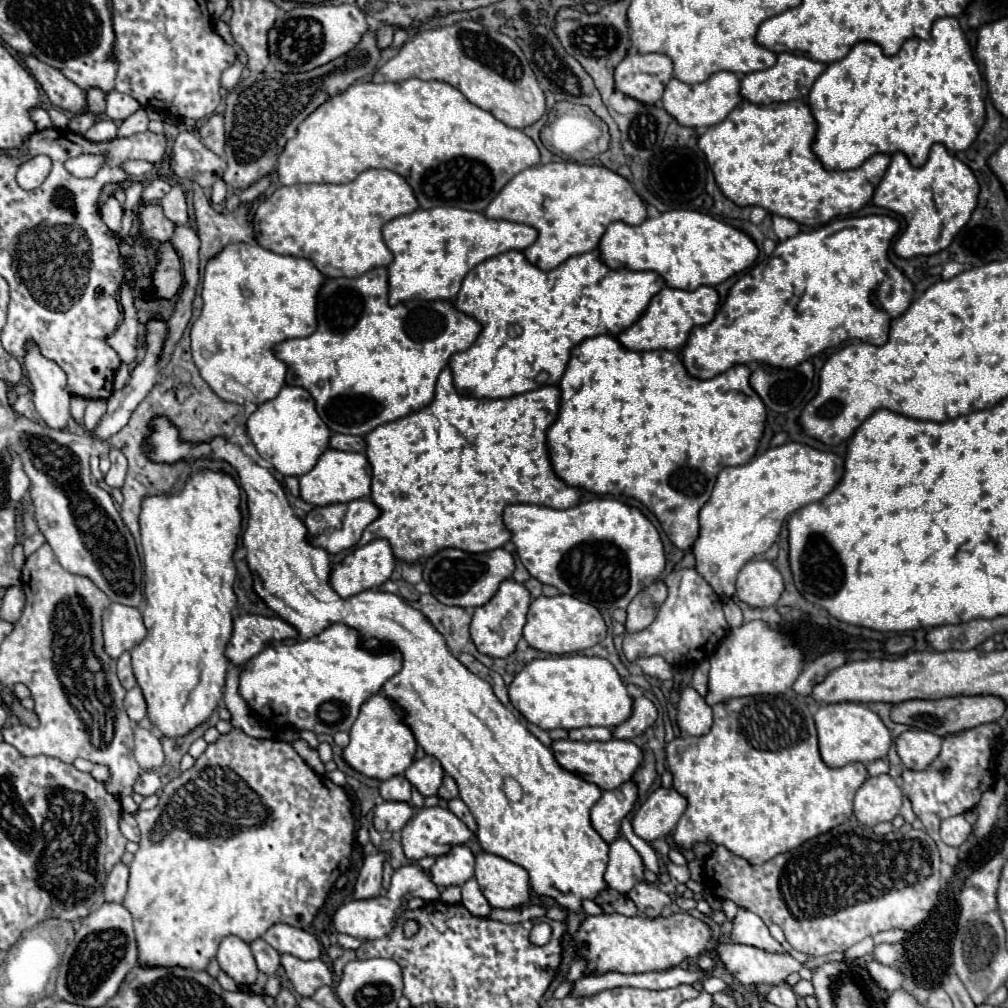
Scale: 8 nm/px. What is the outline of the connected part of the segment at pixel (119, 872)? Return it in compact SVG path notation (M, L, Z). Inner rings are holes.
M121 862L115 864L105 882L105 902L123 902L123 896L127 892L127 880L129 880L129 868Z

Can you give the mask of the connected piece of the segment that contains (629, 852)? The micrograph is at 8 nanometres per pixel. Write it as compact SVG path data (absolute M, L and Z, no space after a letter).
M617 838L609 846L609 864L603 878L607 888L619 894L629 892L643 878L643 860L625 838Z

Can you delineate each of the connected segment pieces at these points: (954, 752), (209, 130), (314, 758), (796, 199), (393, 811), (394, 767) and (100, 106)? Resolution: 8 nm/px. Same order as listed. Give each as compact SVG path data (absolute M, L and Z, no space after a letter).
M981 724L943 738L943 748L937 760L925 772L903 770L903 794L911 800L915 816L927 830L937 830L941 820L971 810L981 794L995 782L993 752L1001 748L1001 728L997 724Z
M213 114L205 120L205 124L199 126L199 136L201 142L213 150L215 154L223 156L223 146L225 146L225 130L223 130L223 116Z
M297 740L297 742L293 742L293 748L297 750L297 754L317 772L317 774L325 774L325 768L323 768L323 762L319 760L319 754L317 754L317 750L311 750L303 740Z
M743 100L737 104L737 108L733 108L733 112L729 112L729 116L723 122L709 126L701 134L697 146L703 150L713 170L717 186L737 206L761 206L769 214L791 218L805 226L821 226L837 216L847 216L851 212L857 212L871 200L877 188L875 176L877 180L883 178L889 166L889 156L875 154L859 168L847 172L827 172L811 150L813 136L815 136L815 120L805 102L793 100L793 102L777 102L763 106Z
M383 802L373 812L373 826L377 832L401 830L411 818L413 808L407 802Z
M383 694L371 696L361 706L359 718L355 720L355 724L349 730L349 744L343 750L343 760L347 762L347 766L375 780L389 780L397 774L403 774L409 768L409 764L413 762L415 748L417 748L417 742L409 726L399 722L403 716L405 712L399 710Z
M89 88L87 90L87 104L89 104L89 110L93 114L103 114L105 110L105 94L97 88Z

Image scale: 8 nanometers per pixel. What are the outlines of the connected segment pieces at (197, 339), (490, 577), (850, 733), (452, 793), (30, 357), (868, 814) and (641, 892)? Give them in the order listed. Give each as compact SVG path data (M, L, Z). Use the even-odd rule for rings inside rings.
M227 244L209 264L203 276L203 310L191 326L191 354L193 362L201 372L201 378L211 390L235 404L263 404L277 396L285 384L287 366L275 358L273 346L287 338L305 338L317 330L315 306L317 292L325 282L323 274L307 258L281 256L255 244Z
M447 548L425 560L423 580L429 584L431 594L441 604L461 606L461 608L469 608L469 606L477 608L477 606L487 604L493 598L499 584L503 580L511 578L513 570L515 570L513 556L503 548L483 552L483 554L469 554L469 552L461 552L455 548Z
M841 702L841 704L823 704L815 714L817 734L819 734L819 752L823 762L829 768L841 768L851 762L869 764L887 756L891 746L891 734L881 718L869 710L865 704Z
M445 776L445 778L443 778L443 784L441 784L437 796L443 798L443 800L453 800L453 798L459 796L459 792L457 792L457 784L455 784L455 780L453 780L451 776Z
M27 344L25 368L29 372L29 380L35 394L35 408L43 422L49 428L67 430L71 420L69 412L69 398L67 392L67 378L65 372L51 360L43 358L35 344Z
M889 774L867 778L855 794L855 816L865 826L891 822L901 810L901 788Z
M639 882L627 896L635 902L639 914L649 916L649 918L661 916L661 910L671 902L671 898L665 892L661 892L659 888L653 888L645 882Z

